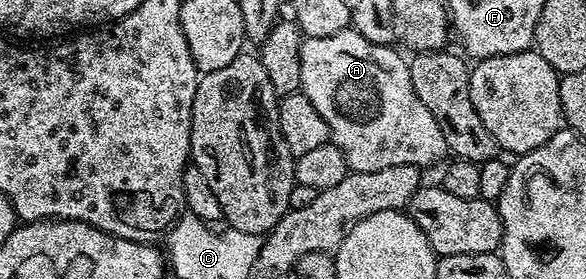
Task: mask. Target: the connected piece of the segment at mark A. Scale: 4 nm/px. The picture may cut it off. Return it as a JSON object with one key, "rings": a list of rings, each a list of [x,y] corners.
{"rings":[[[349,28],[342,32],[334,32],[334,36],[304,38],[300,44],[300,63],[302,64],[300,90],[308,97],[310,104],[314,104],[314,108],[318,108],[322,120],[326,120],[330,141],[346,156],[349,171],[378,172],[381,168],[394,168],[394,164],[410,164],[411,166],[427,168],[427,166],[434,165],[435,162],[441,161],[440,163],[443,163],[445,161],[444,154],[447,155],[449,149],[442,136],[442,128],[438,128],[438,120],[434,120],[434,116],[430,116],[430,108],[426,108],[426,104],[422,104],[422,100],[418,100],[418,96],[414,92],[414,84],[410,84],[408,62],[396,51],[396,48],[374,44],[370,40],[366,40],[366,36],[362,36],[357,30]]]}

